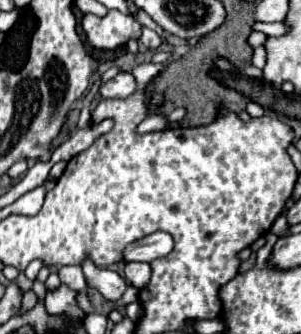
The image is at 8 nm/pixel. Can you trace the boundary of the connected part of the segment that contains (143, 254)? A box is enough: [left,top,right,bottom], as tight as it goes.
[123,231,173,263]

